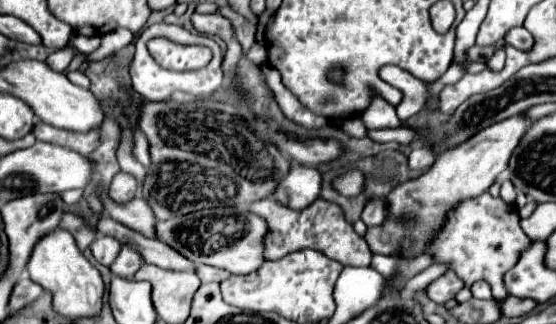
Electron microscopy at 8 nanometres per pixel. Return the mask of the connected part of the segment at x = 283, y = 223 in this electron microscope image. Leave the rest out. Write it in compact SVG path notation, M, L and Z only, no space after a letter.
M263 199L251 207L253 213L267 219L269 231L265 235L265 257L267 259L281 259L287 253L301 251L301 249L315 249L329 259L335 259L349 267L369 267L373 253L369 251L369 245L353 231L353 225L349 225L343 217L343 211L339 205L329 203L325 199L313 201L313 205L293 211L275 199Z

